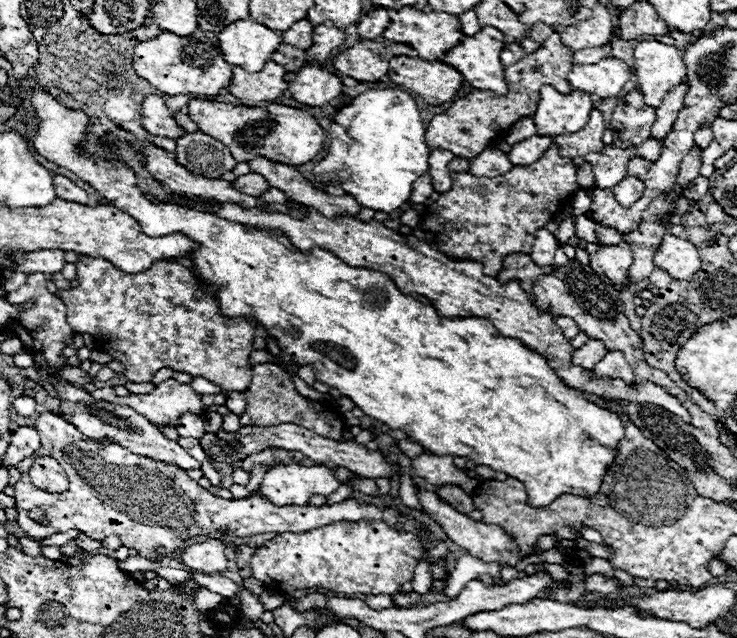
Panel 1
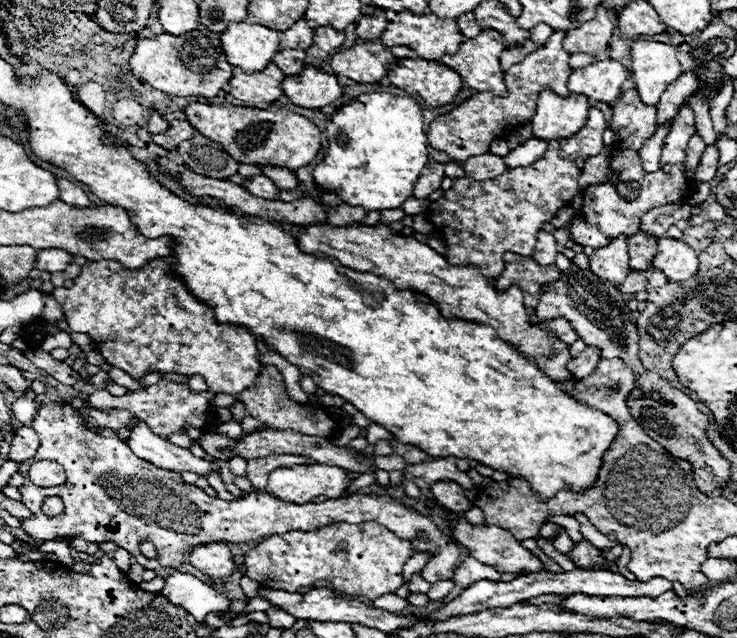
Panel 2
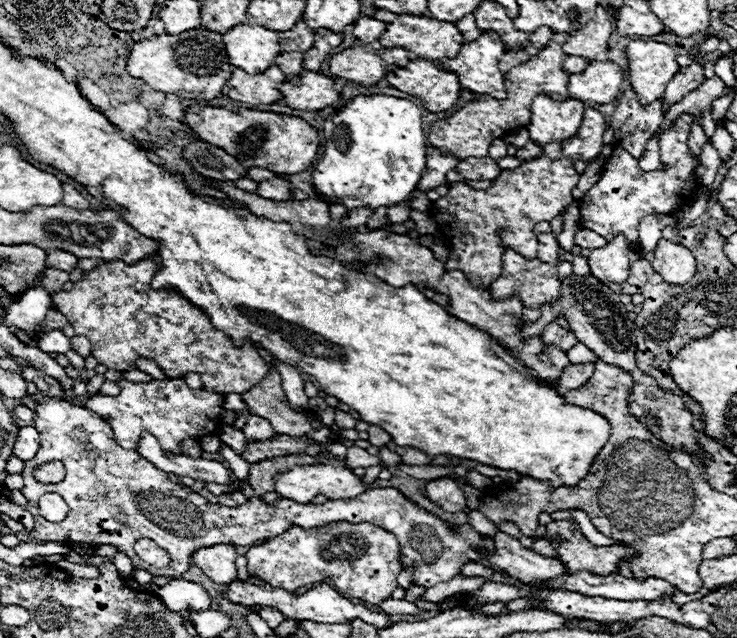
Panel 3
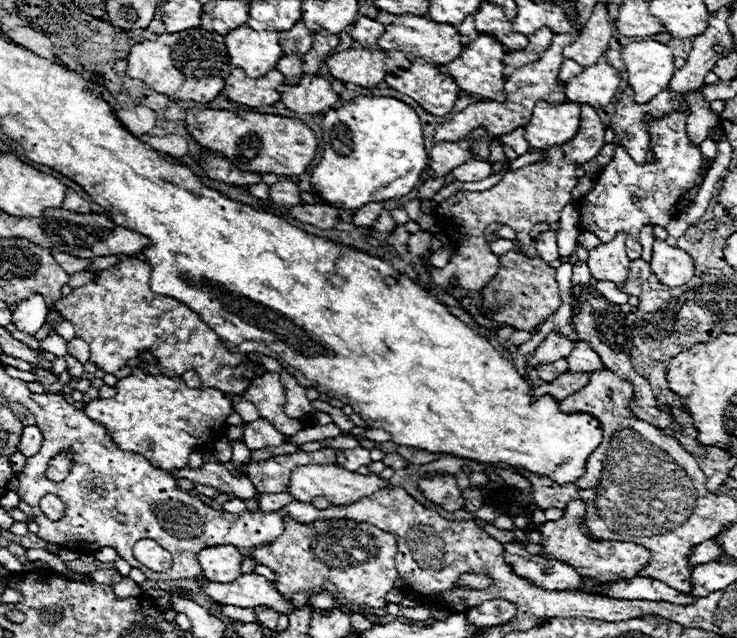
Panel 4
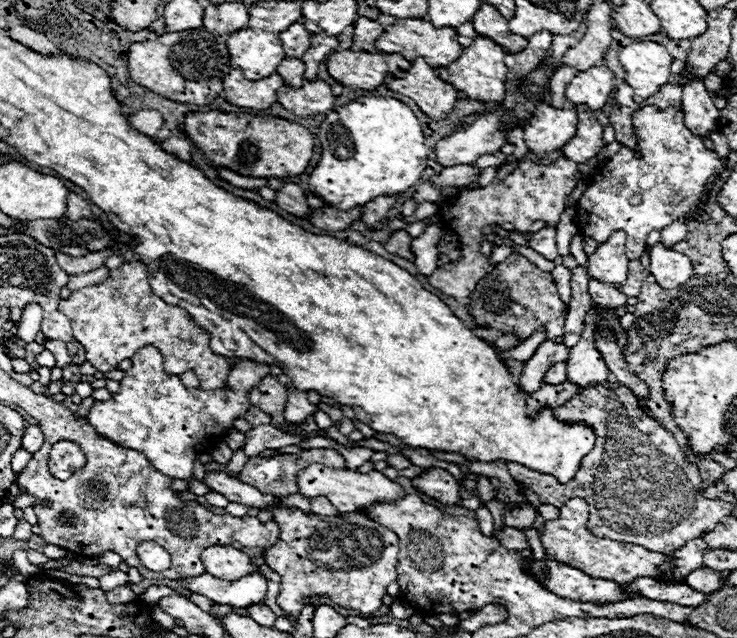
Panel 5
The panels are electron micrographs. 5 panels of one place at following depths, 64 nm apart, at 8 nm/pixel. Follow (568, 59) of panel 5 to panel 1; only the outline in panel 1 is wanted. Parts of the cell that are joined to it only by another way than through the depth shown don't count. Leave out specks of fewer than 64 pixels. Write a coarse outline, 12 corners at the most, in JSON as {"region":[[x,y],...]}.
{"region":[[594,4],[588,20],[566,26],[562,44],[576,52],[606,44],[612,20]]}

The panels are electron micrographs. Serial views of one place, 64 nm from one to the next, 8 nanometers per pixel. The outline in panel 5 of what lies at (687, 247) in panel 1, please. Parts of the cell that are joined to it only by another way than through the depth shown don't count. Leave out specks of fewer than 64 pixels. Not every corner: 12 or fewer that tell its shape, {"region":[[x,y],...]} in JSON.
{"region":[[654,244],[650,274],[662,288],[678,288],[692,276],[682,252]]}

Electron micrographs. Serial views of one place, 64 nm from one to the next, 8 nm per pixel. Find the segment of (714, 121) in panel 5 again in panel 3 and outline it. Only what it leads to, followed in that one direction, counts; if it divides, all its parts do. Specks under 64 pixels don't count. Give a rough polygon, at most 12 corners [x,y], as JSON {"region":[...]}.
{"region":[[694,118],[688,148],[692,156],[700,156],[702,146],[708,142],[702,126]]}

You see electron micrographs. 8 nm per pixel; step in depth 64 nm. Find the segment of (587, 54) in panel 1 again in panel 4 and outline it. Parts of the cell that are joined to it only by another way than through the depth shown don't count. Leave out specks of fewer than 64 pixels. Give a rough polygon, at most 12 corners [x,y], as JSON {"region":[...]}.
{"region":[[564,58],[560,68],[560,80],[568,82],[580,74],[584,68]]}

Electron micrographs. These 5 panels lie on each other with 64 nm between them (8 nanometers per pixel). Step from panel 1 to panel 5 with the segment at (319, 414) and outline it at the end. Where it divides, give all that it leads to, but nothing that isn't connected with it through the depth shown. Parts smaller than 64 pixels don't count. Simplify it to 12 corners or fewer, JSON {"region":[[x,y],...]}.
{"region":[[268,374],[248,392],[252,406],[286,426],[286,388]]}

